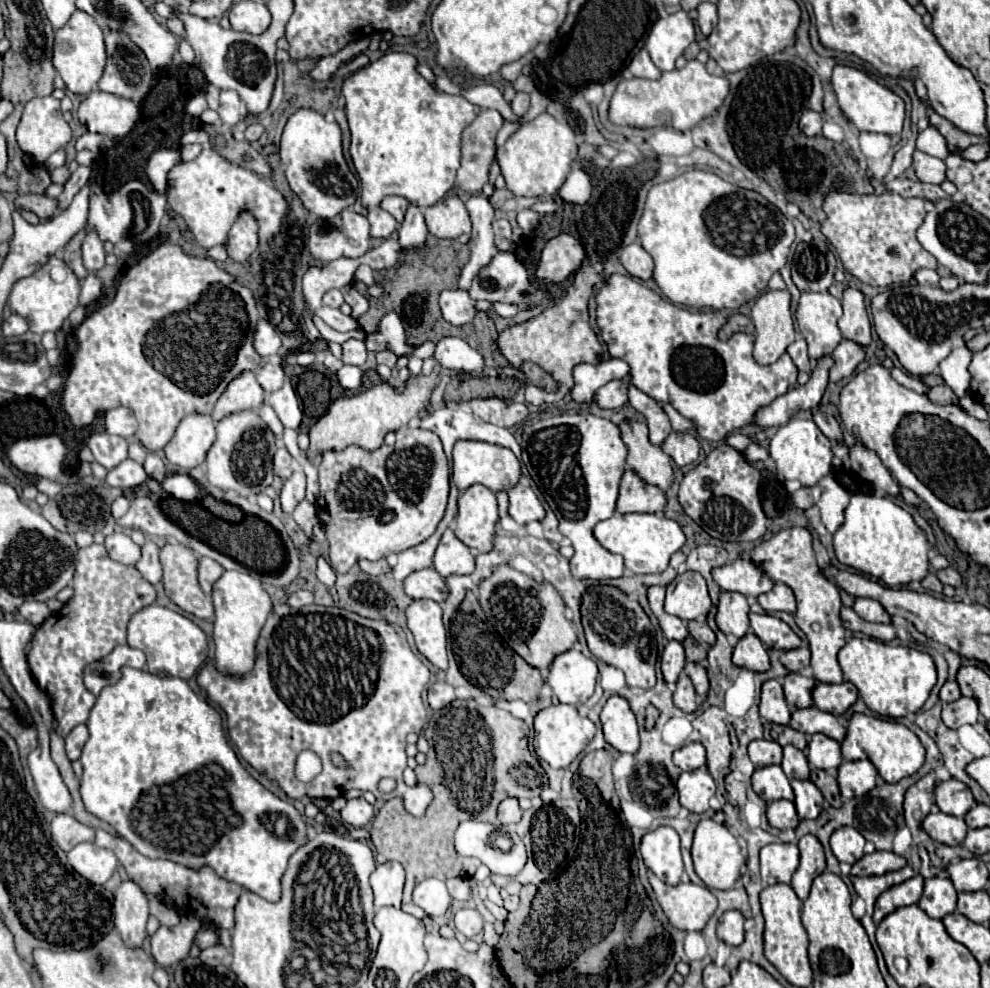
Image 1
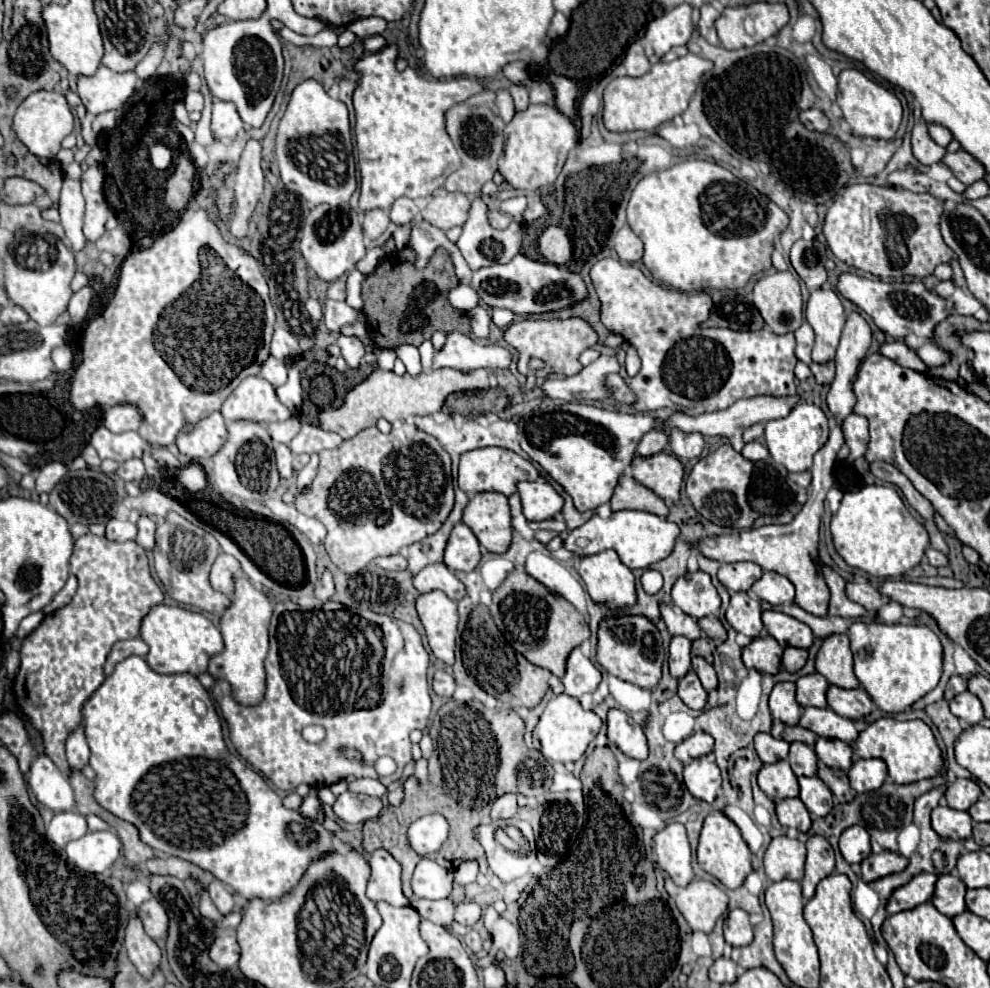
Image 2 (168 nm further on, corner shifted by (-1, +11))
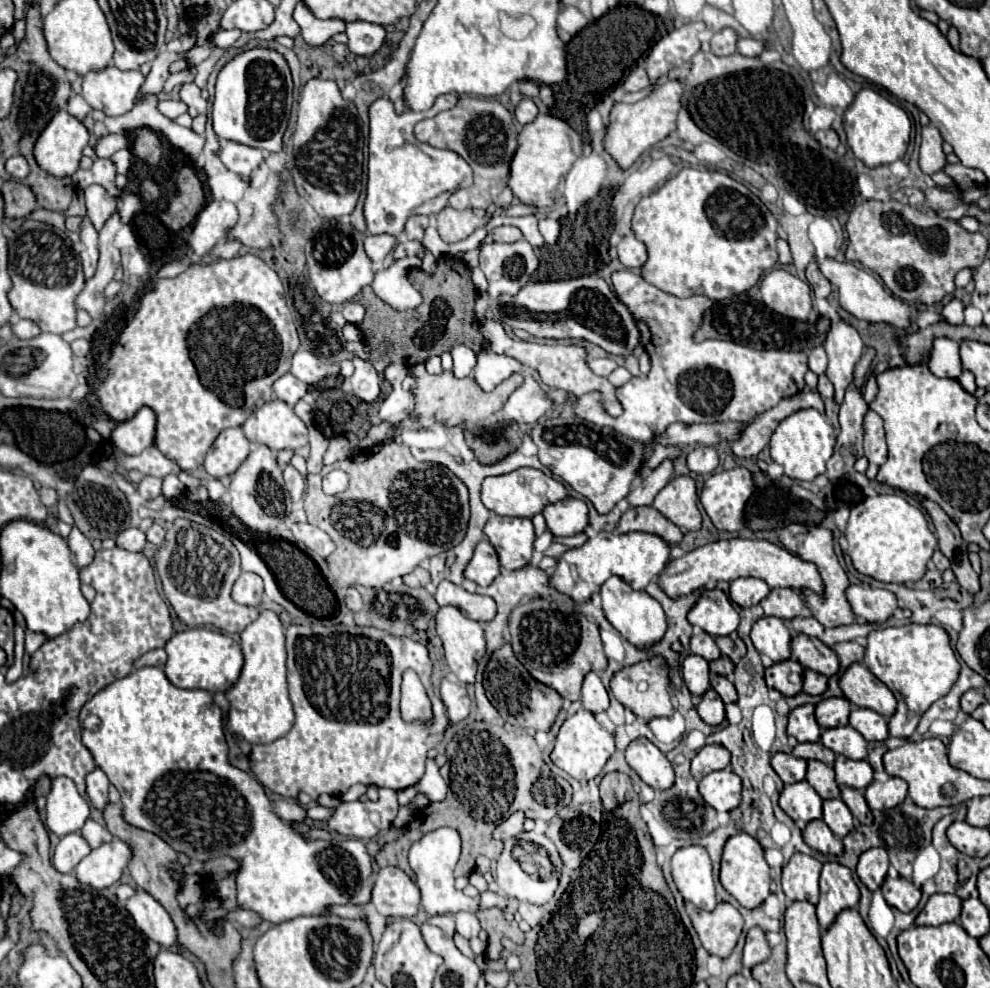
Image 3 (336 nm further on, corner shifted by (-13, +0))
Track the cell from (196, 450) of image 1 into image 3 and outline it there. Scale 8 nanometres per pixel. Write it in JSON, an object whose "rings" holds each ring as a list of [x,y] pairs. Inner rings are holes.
{"rings":[[[227,428],[211,444],[203,460],[203,468],[207,470],[207,474],[215,478],[231,476],[239,468],[239,464],[247,458],[249,452],[251,452],[251,442],[245,438],[243,430]]]}

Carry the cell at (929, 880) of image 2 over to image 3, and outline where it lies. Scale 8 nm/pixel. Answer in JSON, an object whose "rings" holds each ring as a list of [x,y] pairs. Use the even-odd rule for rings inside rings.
{"rings":[[[935,894],[929,896],[925,908],[915,918],[915,924],[939,926],[945,922],[955,922],[961,914],[961,900],[955,894]]]}

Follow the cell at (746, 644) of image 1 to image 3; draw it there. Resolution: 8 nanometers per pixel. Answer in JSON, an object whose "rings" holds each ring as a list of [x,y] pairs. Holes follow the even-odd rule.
{"rings":[[[795,658],[775,662],[773,666],[765,668],[765,682],[783,696],[795,696],[803,686],[803,666]]]}

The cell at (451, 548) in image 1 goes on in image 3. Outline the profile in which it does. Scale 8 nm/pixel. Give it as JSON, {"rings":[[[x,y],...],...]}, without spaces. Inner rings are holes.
{"rings":[[[481,540],[475,546],[475,554],[473,554],[471,562],[467,564],[463,576],[477,582],[479,586],[487,586],[487,584],[491,584],[495,580],[497,574],[499,574],[497,552],[487,540]]]}

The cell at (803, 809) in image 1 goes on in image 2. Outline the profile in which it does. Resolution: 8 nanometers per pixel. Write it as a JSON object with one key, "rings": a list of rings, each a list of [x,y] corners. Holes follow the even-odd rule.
{"rings":[[[799,777],[801,801],[813,817],[825,817],[833,809],[833,793],[819,777]]]}

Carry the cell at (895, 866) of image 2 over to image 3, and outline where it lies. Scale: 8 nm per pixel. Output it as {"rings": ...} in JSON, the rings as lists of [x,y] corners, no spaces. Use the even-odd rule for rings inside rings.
{"rings":[[[887,876],[885,882],[881,884],[881,892],[887,904],[901,912],[911,912],[921,900],[921,890],[915,888],[915,884],[903,876],[897,878]]]}

